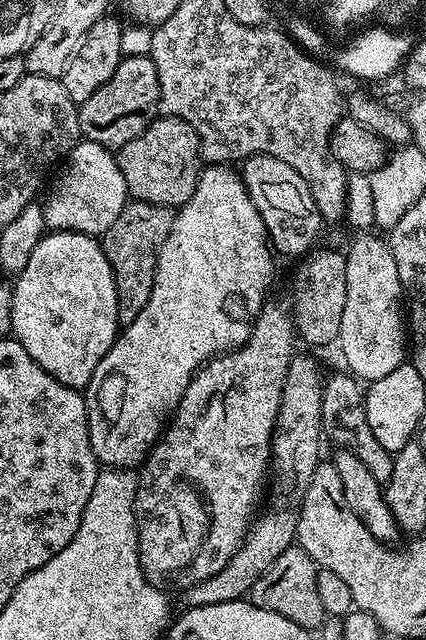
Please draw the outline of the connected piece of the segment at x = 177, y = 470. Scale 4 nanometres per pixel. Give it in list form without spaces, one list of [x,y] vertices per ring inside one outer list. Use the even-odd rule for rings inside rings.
[[[274,302],[264,304],[255,320],[255,327],[251,329],[251,336],[245,341],[242,348],[224,352],[214,360],[208,360],[189,382],[185,394],[181,398],[177,411],[170,417],[160,437],[151,445],[146,460],[138,473],[139,489],[135,492],[135,526],[139,530],[139,561],[145,578],[154,588],[172,590],[186,590],[194,584],[205,582],[205,578],[213,578],[230,562],[233,554],[243,544],[243,537],[247,535],[256,515],[255,503],[259,500],[259,483],[268,479],[269,465],[271,464],[271,437],[275,434],[275,423],[281,406],[283,383],[287,377],[287,367],[297,348],[297,333],[295,322],[290,311],[278,308]]]

